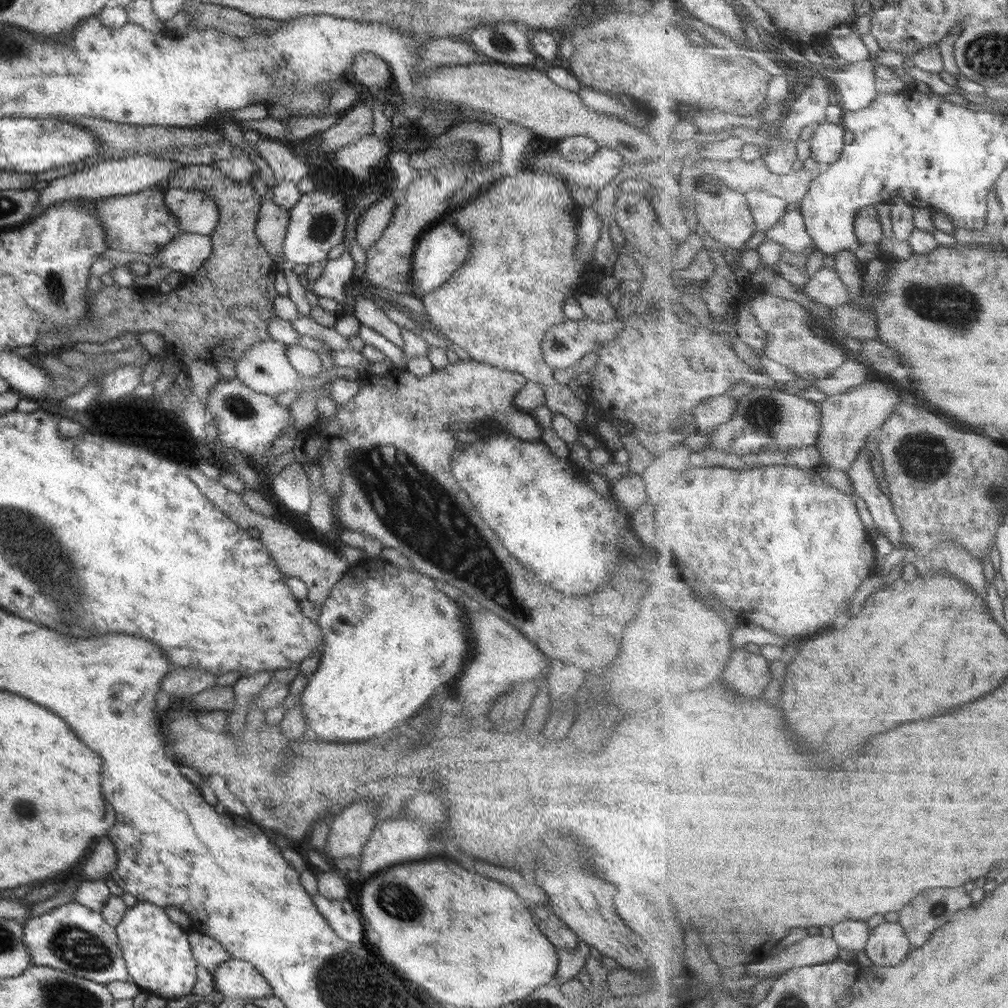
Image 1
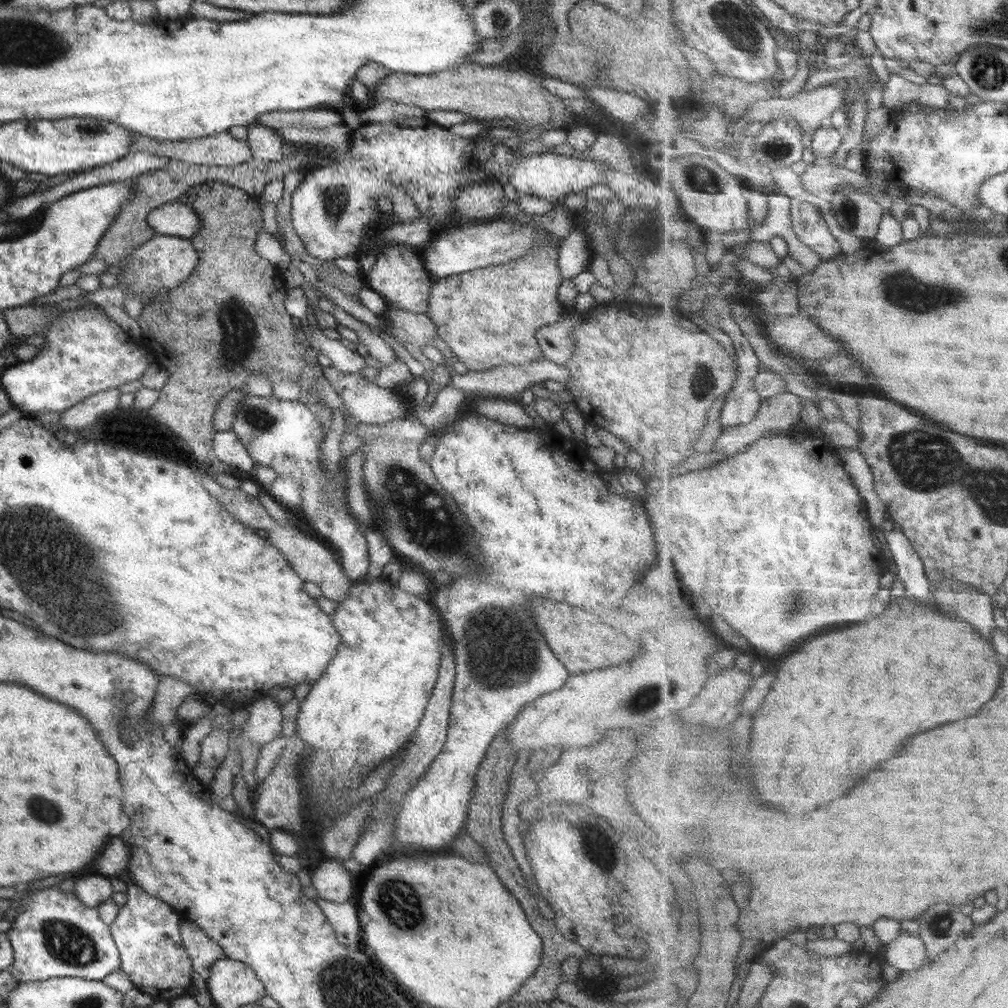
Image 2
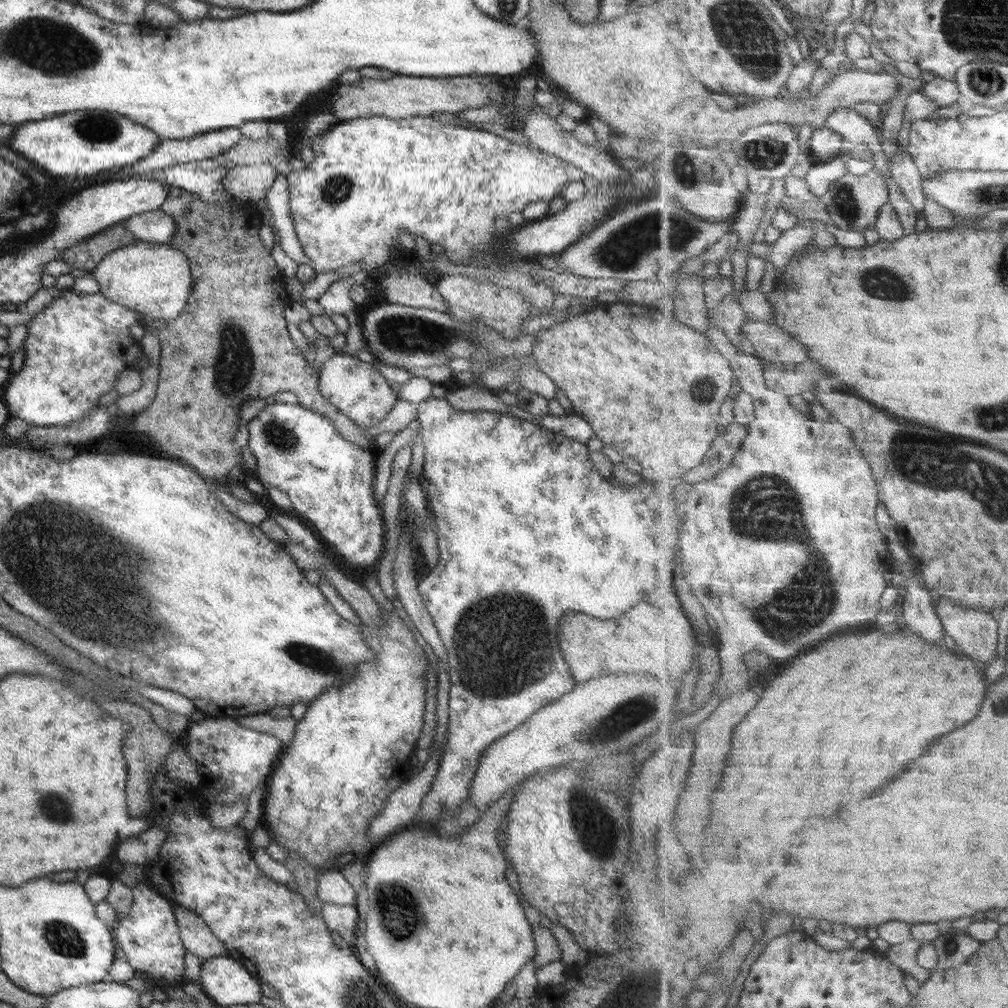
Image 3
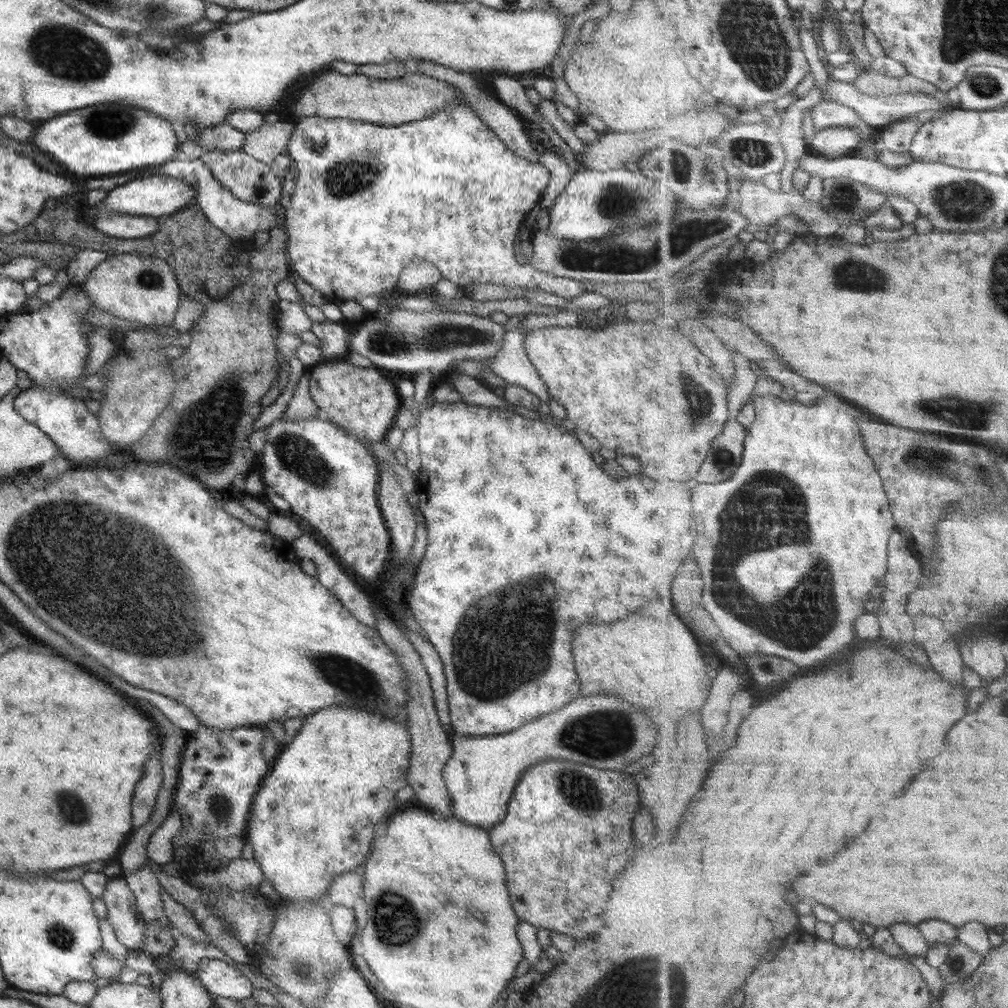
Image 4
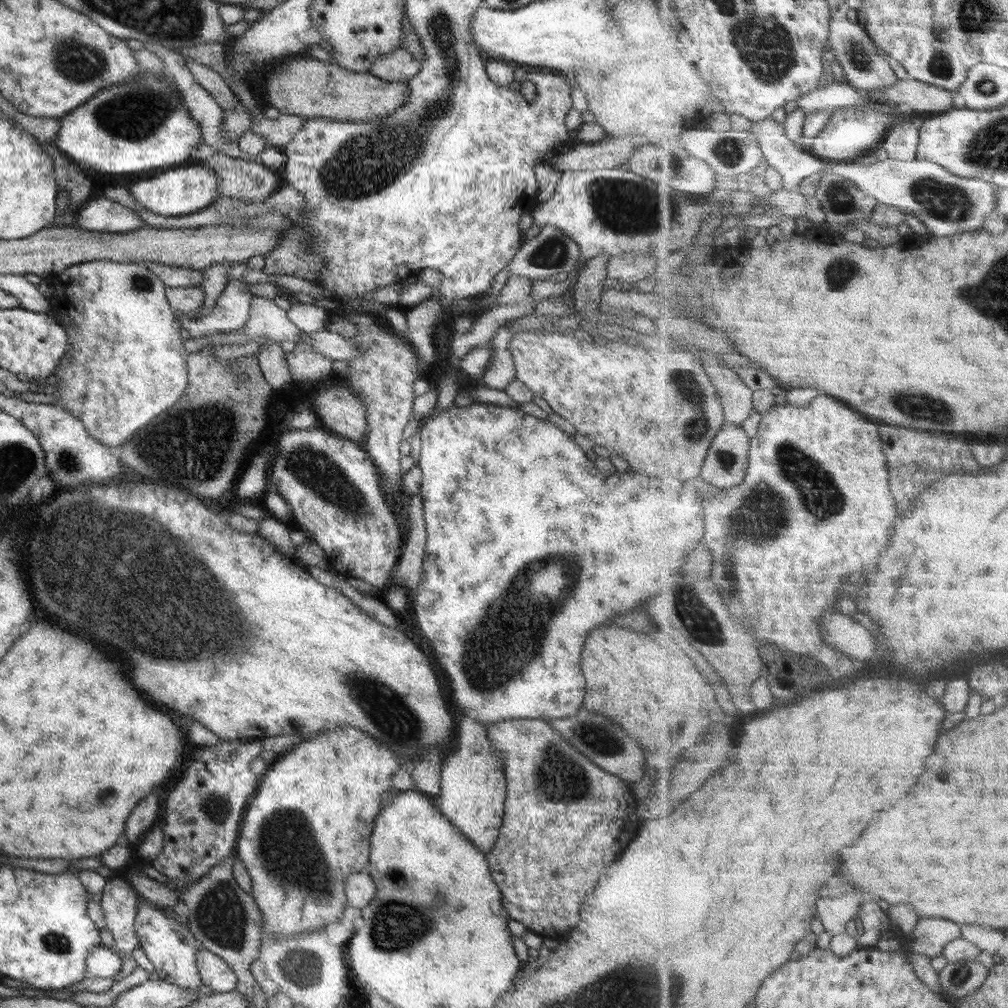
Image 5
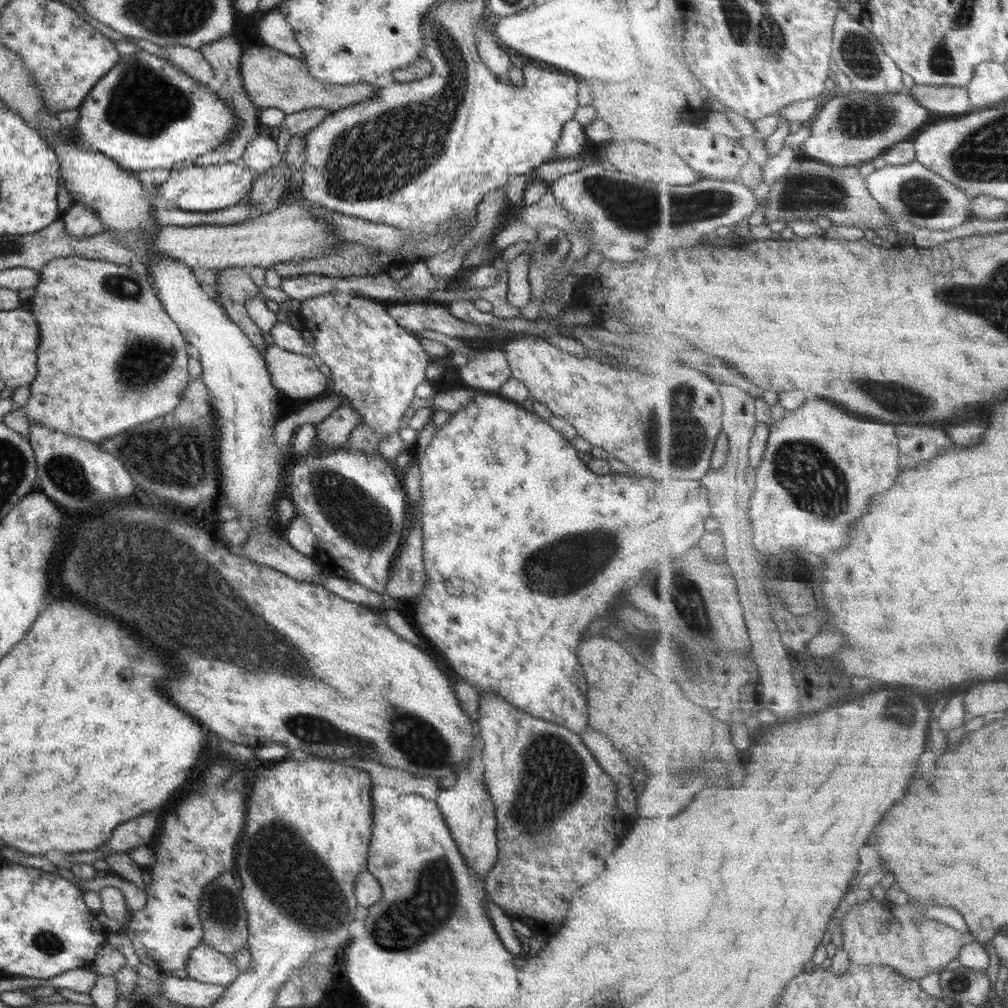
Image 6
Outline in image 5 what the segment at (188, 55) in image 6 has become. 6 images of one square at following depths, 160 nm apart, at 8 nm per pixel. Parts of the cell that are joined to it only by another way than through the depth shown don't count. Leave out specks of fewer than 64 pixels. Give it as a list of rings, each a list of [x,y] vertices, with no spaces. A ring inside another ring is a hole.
[[[188,58],[186,67],[189,69],[191,76],[198,85],[201,85],[209,94],[214,96],[217,104],[223,109],[232,109],[236,103],[234,94],[223,81],[221,76],[217,75],[211,68],[195,62]]]

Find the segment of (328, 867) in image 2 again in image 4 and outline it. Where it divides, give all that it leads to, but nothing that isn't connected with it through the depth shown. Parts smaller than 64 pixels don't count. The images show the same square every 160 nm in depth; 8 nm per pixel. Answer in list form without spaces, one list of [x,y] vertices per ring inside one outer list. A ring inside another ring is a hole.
[[[349,871],[337,876],[332,882],[326,896],[323,896],[325,904],[340,904],[347,908],[354,908],[356,898],[363,897],[362,880],[359,871]]]

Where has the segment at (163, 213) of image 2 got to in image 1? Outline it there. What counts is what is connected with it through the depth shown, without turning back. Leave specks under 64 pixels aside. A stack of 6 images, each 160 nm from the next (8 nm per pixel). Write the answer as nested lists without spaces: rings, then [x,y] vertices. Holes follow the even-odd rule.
[[[169,187],[164,191],[164,207],[174,218],[178,230],[207,236],[220,221],[215,203],[203,190],[181,190]]]

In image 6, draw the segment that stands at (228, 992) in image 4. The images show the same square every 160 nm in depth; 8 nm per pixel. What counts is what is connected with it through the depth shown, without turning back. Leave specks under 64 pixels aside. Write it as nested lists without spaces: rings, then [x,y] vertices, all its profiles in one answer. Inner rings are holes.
[[[200,942],[187,953],[182,976],[200,983],[227,987],[240,970],[225,955]]]

